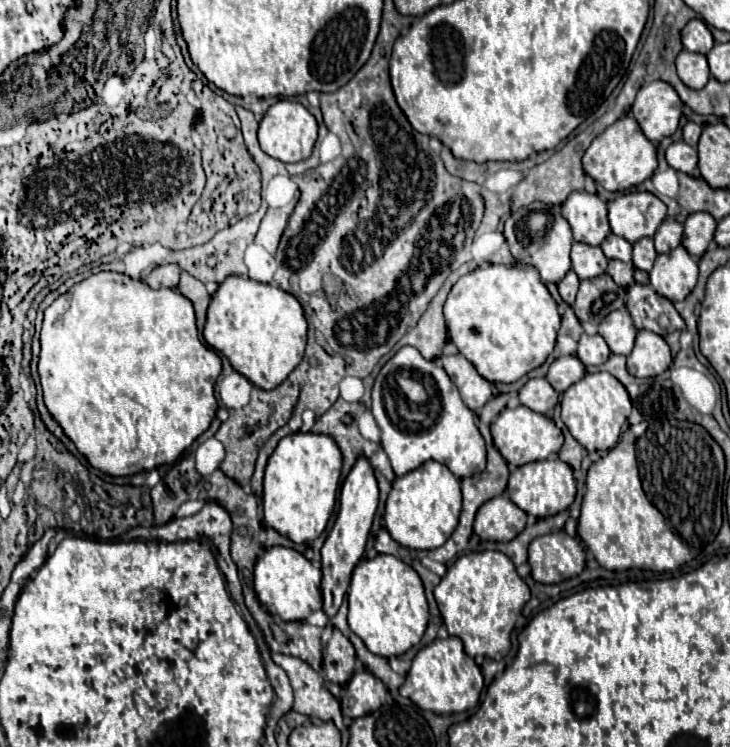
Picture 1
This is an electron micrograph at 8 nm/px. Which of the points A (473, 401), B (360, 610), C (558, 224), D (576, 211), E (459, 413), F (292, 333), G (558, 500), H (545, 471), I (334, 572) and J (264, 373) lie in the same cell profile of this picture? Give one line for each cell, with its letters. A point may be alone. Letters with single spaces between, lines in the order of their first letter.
A
B
C
D
E
F J
G H
I

